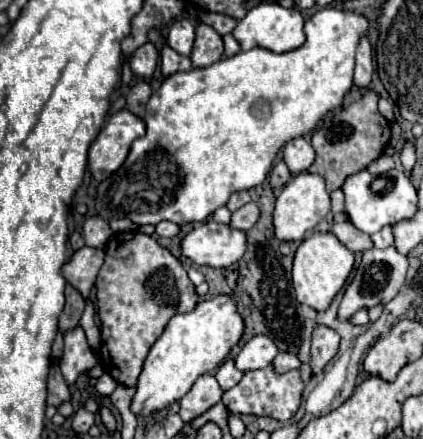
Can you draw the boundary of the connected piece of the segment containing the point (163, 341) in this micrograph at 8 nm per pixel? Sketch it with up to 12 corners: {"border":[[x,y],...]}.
{"border":[[229,296],[175,314],[131,400],[149,416],[227,358],[243,318]]}

